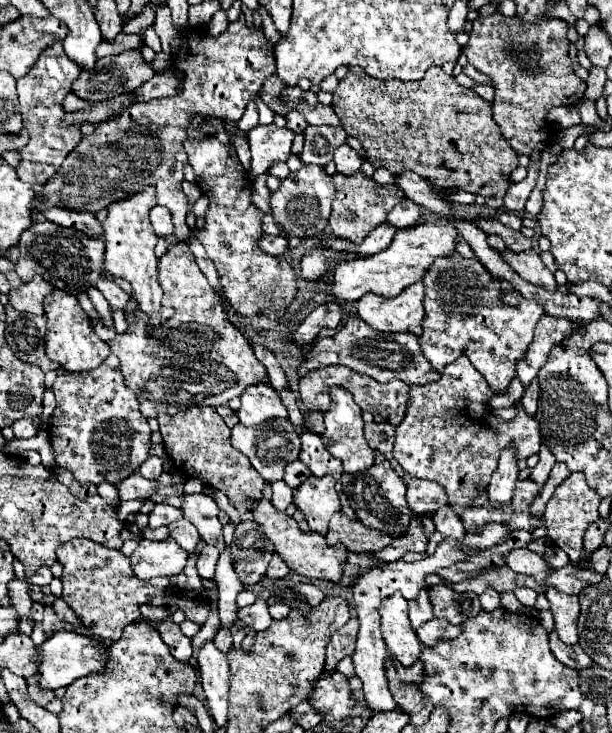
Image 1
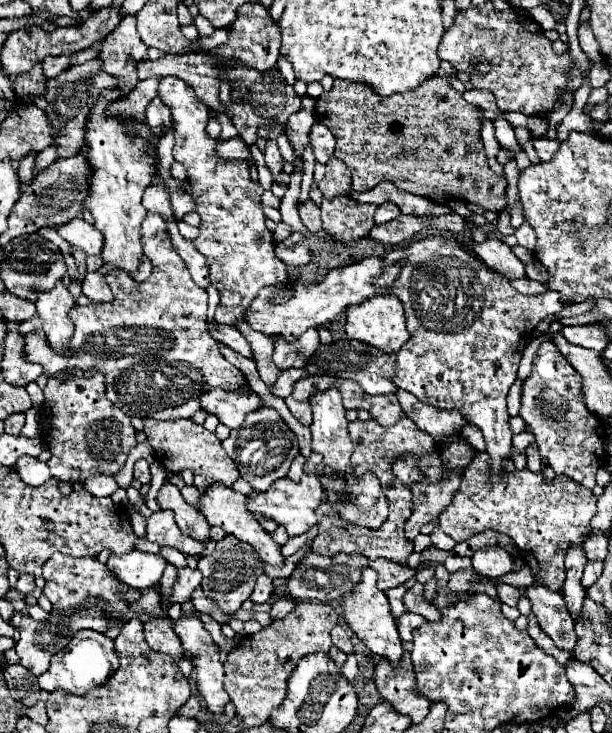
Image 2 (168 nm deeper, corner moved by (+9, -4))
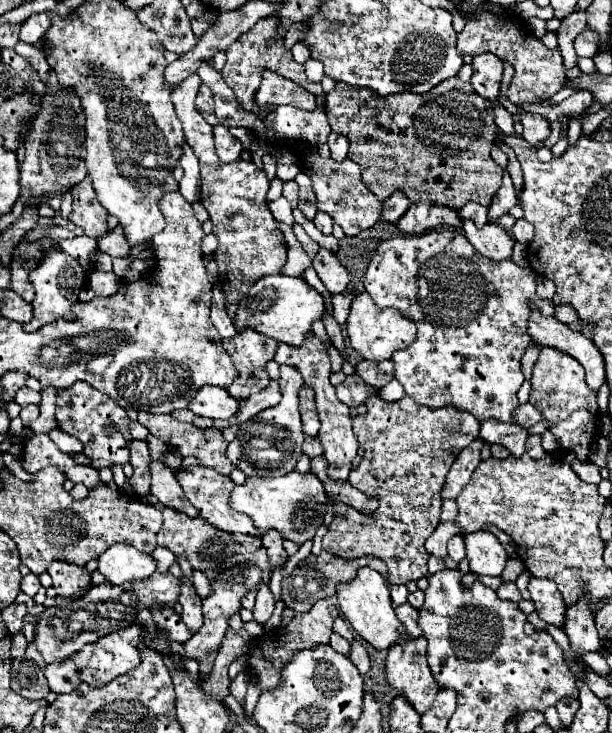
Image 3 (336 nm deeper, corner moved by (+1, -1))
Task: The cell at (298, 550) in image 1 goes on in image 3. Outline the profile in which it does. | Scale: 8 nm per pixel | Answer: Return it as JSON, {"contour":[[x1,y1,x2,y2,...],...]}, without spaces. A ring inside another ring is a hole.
{"contour":[[192,466,188,470,178,470,176,472,176,478,182,486,182,490,186,492,186,498,194,504,194,508,200,512,200,516,214,524,216,528,220,530,226,530,226,532,240,532,240,534,246,534,250,538,260,538,258,534,258,528,254,526,254,522,250,520,250,516,246,514,240,514,236,512,232,506,230,506,230,494,234,490,234,482,228,478,228,476,222,476,220,472,216,472,214,468,206,468,206,466]]}

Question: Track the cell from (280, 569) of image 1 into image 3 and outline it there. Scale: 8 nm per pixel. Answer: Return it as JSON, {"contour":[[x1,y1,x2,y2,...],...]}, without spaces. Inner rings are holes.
{"contour":[[260,582,258,584,258,590,256,590,256,606,254,606,254,620,256,622,266,622,268,618,270,618,270,614,274,612,274,596,272,596,272,592,270,592,270,588,268,588,268,584,264,584,264,582]]}

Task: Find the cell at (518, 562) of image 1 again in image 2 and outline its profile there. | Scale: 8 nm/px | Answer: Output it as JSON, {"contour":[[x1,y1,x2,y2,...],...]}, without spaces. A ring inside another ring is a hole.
{"contour":[[484,547,472,555,472,567,488,579,498,579,512,571,512,557,500,547]]}

